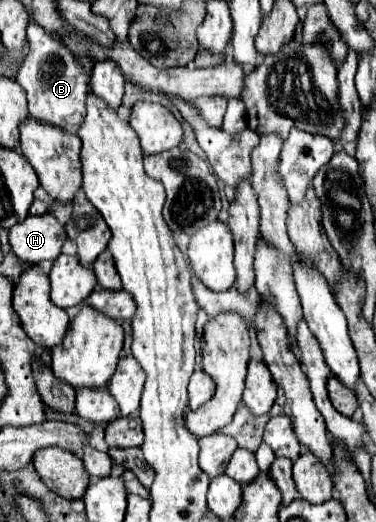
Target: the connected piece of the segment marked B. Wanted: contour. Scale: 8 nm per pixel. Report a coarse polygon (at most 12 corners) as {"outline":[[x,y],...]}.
{"outline":[[29,23],[17,81],[29,113],[69,133],[85,119],[87,71]]}

